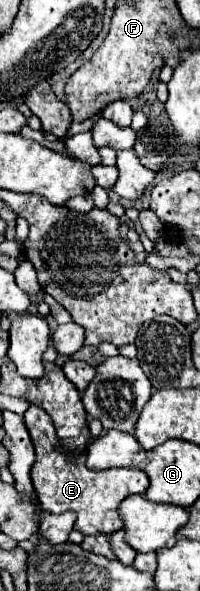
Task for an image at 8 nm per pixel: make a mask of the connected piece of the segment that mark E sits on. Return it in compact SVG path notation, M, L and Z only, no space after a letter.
M30 405L24 413L24 423L32 437L36 449L36 463L32 465L32 485L42 509L50 513L66 513L74 511L78 515L74 529L82 535L100 535L100 533L114 533L124 527L120 519L118 505L134 493L144 493L148 489L148 475L138 469L104 469L104 471L90 471L84 465L84 453L76 459L66 459L64 451L58 445L54 425L50 417L38 407Z

